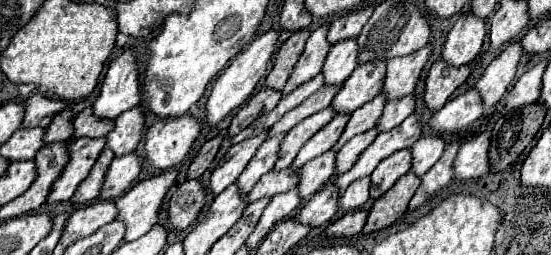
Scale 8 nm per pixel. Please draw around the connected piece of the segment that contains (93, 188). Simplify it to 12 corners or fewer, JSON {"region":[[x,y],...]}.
{"region":[[103,150],[71,202],[87,204],[99,194],[103,176],[115,158]]}

